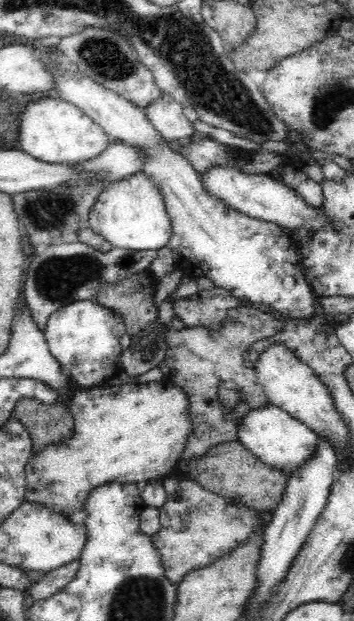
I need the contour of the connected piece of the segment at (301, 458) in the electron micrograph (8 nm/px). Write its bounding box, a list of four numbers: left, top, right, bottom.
[236,404,317,476]

